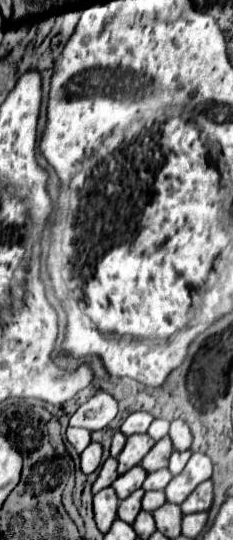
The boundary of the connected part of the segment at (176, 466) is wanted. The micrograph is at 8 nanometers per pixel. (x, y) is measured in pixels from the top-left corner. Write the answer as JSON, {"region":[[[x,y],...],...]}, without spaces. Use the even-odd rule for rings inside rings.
{"region":[[[174,451],[172,457],[170,457],[170,465],[168,465],[170,473],[172,473],[172,475],[178,475],[178,473],[186,467],[190,455],[192,455],[190,451]]]}

